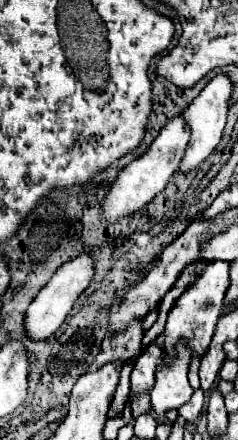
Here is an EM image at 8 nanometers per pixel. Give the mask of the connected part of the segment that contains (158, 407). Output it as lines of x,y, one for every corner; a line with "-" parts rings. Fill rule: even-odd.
180,344
180,360
176,360
176,364
172,364
172,368
168,370
164,370
164,362
160,360
156,368
156,382
150,392
152,410
156,414
164,416
166,410
180,408
192,398
194,390
188,384
186,372
188,372
188,352
184,352
184,344

